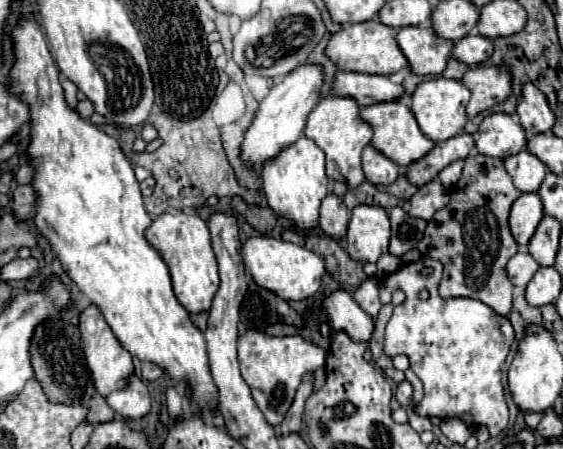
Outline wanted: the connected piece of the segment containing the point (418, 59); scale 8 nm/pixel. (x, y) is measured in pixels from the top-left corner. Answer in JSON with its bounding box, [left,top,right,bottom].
[397,26,453,76]

